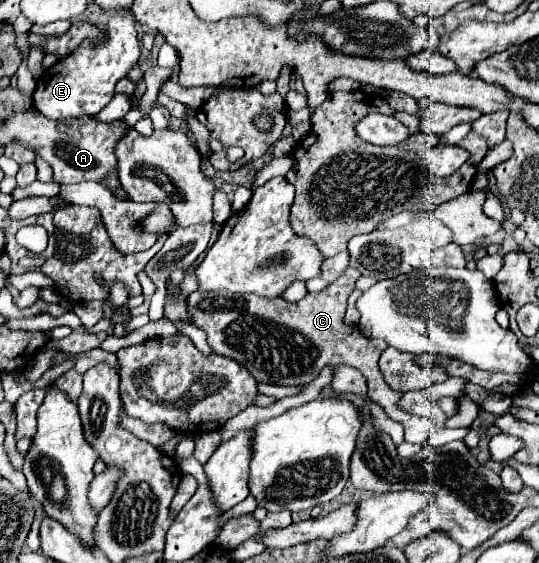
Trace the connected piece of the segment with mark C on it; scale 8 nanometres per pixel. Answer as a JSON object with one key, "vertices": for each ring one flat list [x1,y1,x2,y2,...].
{"vertices":[[348,267,338,281,334,281,332,285,322,289,320,293,308,293,298,303,288,303,280,297,278,299,266,299,266,297,256,297,256,295,234,295,228,291,216,291,216,293,198,293,196,291,196,293,188,295,188,299,186,299,188,315,190,315,192,323,206,333,208,345,216,355,224,355,224,357,238,361,240,365,244,365,252,373,252,377,258,383,306,385,320,375,322,367,344,363,344,365,356,367,366,377,368,389,370,389,370,395,368,395,370,399,374,399,380,405,384,405,384,401,390,401,396,405,398,399,402,397,402,393,388,389,388,385,382,377,382,371,378,367,378,359,380,359,382,351,388,347,386,341,366,339,356,325,344,323,346,299,354,291,354,283,358,277,360,277,360,273,354,267]]}

